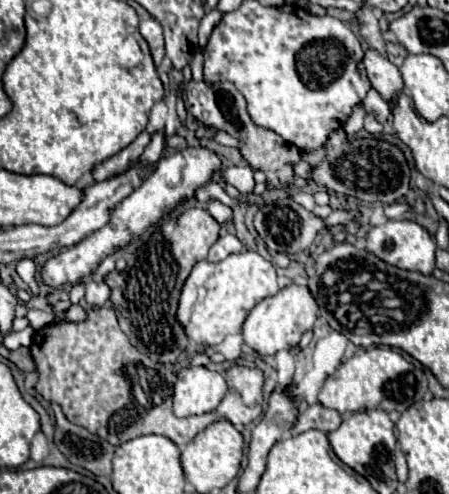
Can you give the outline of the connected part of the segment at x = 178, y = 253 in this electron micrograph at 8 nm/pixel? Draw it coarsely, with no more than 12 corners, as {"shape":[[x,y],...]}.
{"shape":[[205,208],[159,222],[107,272],[121,330],[155,362],[187,346],[181,286],[219,238]]}

